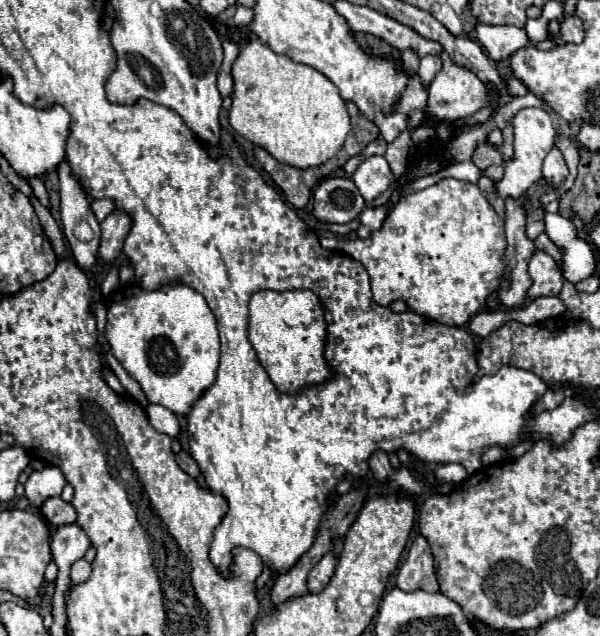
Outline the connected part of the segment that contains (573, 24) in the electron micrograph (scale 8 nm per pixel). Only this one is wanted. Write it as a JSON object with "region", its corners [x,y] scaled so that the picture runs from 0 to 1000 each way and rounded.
{"region":[[[950,25],[950,28],[940,28],[937,38],[933,38],[933,47],[937,47],[937,60],[940,66],[950,66],[950,69],[967,69],[973,66],[973,38],[963,25]]]}

